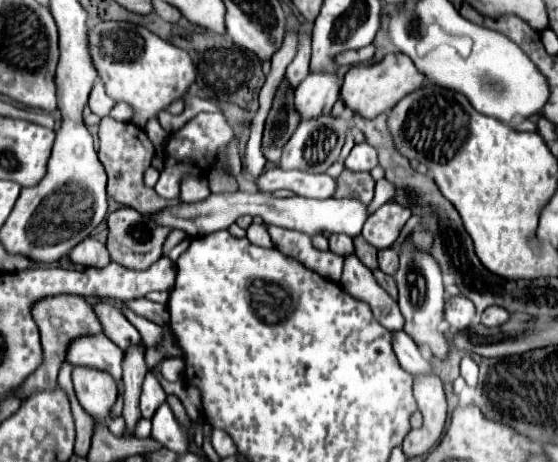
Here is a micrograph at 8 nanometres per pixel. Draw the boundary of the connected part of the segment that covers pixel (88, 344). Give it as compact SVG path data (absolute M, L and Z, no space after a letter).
M105 335L103 337L79 337L67 351L67 361L73 367L93 367L111 373L115 381L121 381L123 351L115 347Z

